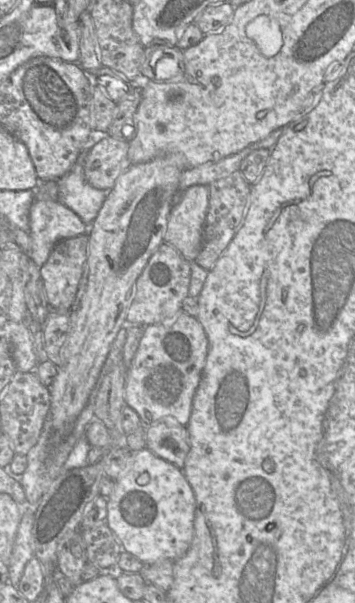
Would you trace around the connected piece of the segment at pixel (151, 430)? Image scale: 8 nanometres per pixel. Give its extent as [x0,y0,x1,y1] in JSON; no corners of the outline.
[145,420,191,469]

